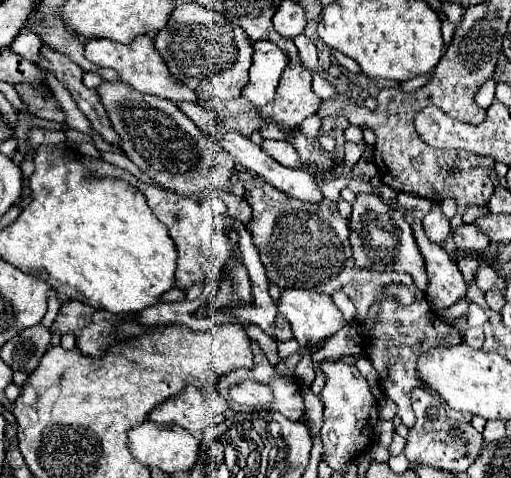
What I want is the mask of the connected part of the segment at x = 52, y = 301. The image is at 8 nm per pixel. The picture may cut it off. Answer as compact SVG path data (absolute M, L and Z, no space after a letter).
M52 292L52 294L50 294L50 298L48 298L48 312L46 312L44 320L42 320L42 324L44 324L44 326L50 326L50 322L54 322L54 318L56 318L56 314L58 314L60 304L62 304L62 296L60 296L58 292Z

